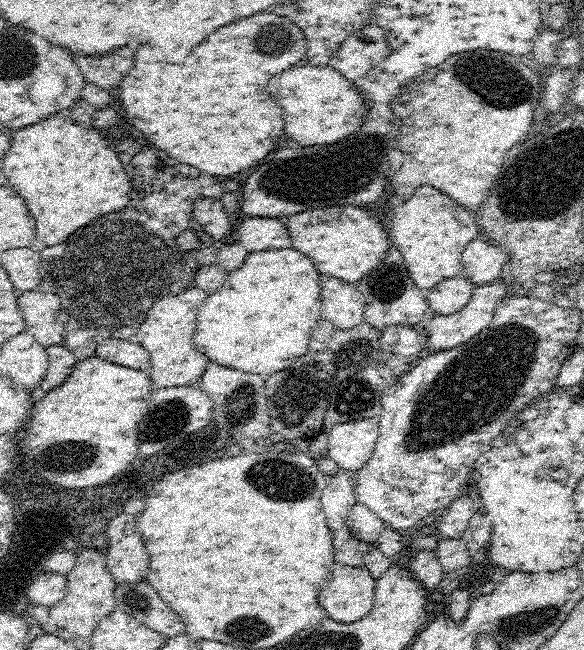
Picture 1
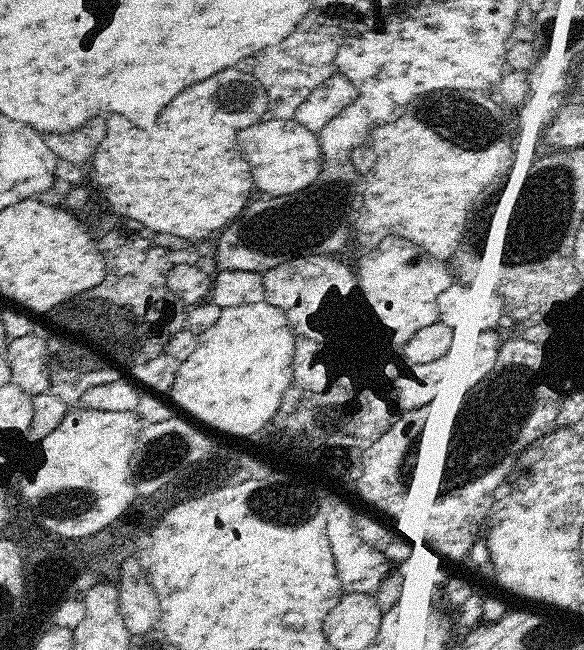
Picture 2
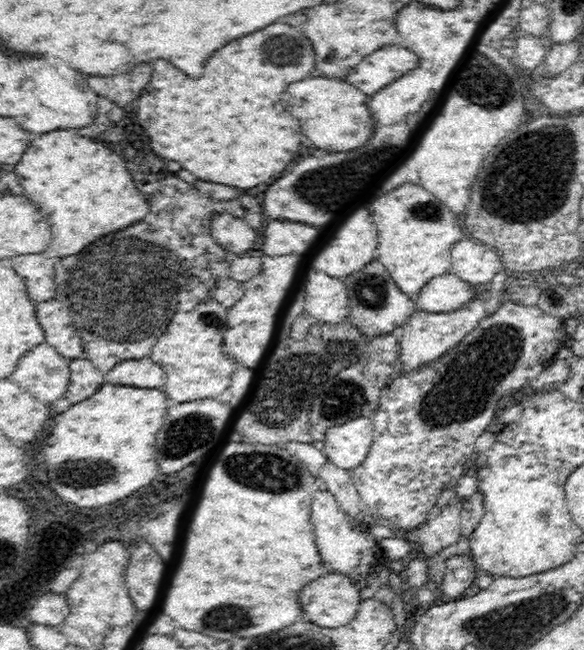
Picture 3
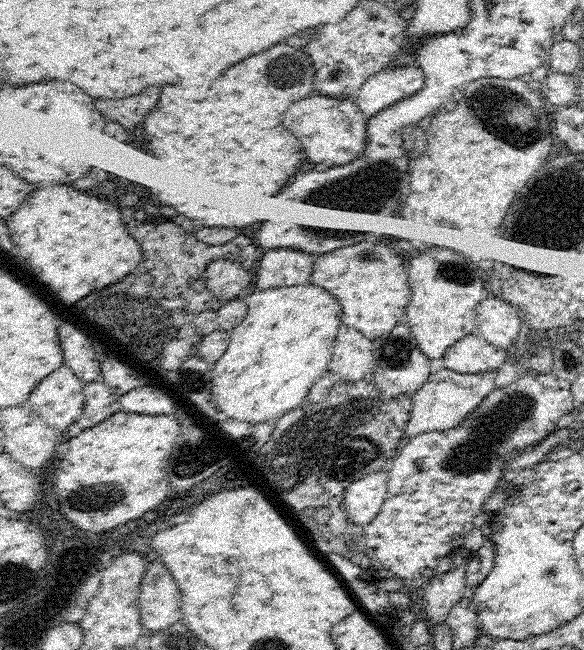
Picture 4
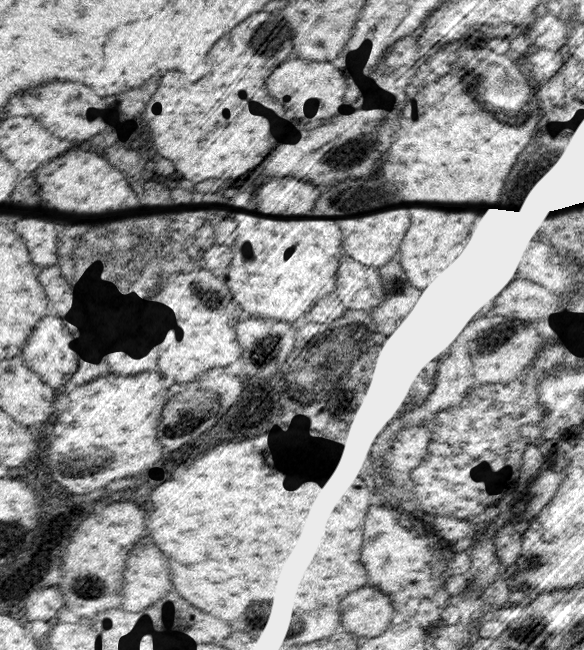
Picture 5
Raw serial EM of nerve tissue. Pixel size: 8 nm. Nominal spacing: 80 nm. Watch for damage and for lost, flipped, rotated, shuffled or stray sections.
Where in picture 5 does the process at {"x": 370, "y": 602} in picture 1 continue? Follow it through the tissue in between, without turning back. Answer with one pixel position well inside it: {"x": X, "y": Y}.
{"x": 369, "y": 612}

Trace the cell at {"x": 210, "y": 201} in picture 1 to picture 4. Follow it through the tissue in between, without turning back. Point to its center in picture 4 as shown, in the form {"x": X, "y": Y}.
{"x": 227, "y": 280}

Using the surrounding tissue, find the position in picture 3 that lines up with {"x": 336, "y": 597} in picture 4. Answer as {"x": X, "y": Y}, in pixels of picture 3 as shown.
{"x": 298, "y": 565}

